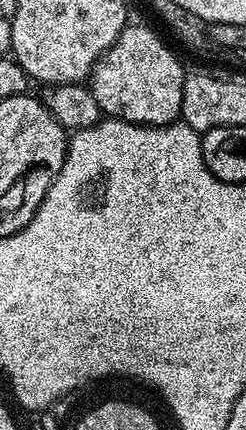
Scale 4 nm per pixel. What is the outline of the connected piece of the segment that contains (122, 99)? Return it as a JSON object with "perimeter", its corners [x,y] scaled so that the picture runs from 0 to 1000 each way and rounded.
{"perimeter":[[[524,53],[378,151],[366,205],[411,265],[549,291],[695,291],[732,272],[756,160],[602,58]]]}

